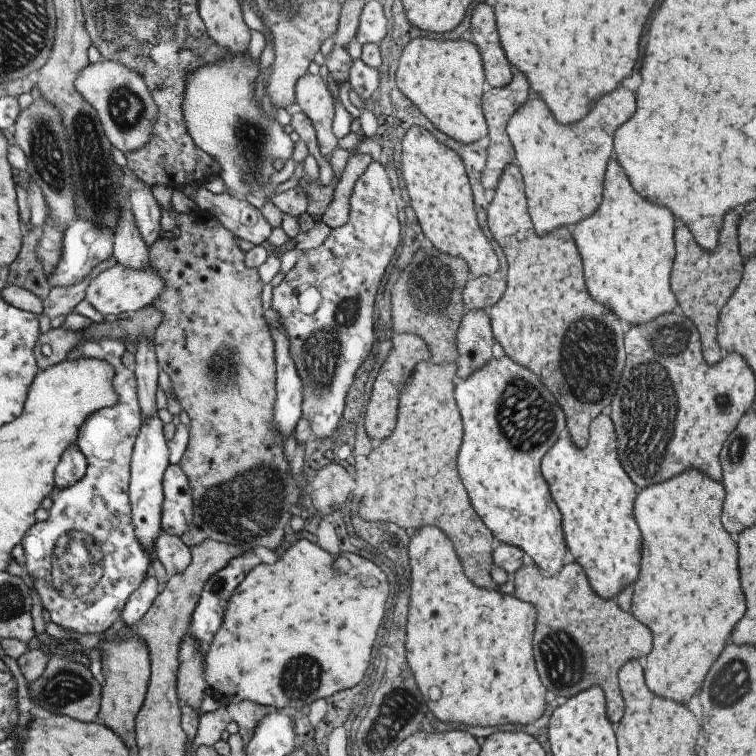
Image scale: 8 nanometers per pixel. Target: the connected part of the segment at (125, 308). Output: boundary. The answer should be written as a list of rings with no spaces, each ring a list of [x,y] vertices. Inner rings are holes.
[[[115,263],[89,282],[84,299],[102,316],[117,316],[121,312],[133,313],[144,306],[150,306],[153,300],[163,292],[163,288],[165,288],[165,282],[161,280],[161,274],[157,274],[157,270],[153,270],[151,266],[128,268]]]

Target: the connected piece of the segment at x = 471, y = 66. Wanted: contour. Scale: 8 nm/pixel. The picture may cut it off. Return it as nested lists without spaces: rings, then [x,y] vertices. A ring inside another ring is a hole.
[[[413,38],[405,43],[392,84],[433,128],[453,141],[471,144],[488,131],[482,113],[483,80],[481,57],[472,42]]]

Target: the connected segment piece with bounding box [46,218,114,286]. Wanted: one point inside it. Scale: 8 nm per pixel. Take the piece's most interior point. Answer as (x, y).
(84, 245)

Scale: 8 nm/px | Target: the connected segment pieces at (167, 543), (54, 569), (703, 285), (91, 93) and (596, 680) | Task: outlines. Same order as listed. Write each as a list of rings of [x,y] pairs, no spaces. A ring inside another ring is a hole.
[[[161,534],[154,542],[154,552],[165,569],[167,578],[181,573],[186,566],[189,566],[188,546],[185,546],[178,536]]]
[[[86,338],[77,344],[66,360],[77,358],[97,358],[101,362],[109,362],[113,366],[113,390],[117,394],[115,406],[102,408],[93,412],[77,430],[76,447],[86,460],[85,474],[81,480],[65,488],[56,488],[51,496],[51,507],[47,510],[47,519],[35,521],[20,540],[25,556],[23,573],[31,579],[37,590],[42,608],[47,610],[50,621],[62,629],[78,634],[99,634],[118,623],[119,614],[127,597],[149,575],[150,558],[143,546],[137,542],[133,526],[131,526],[130,504],[128,501],[128,480],[131,451],[135,437],[141,426],[141,412],[136,399],[136,382],[131,367],[126,368],[121,362],[125,347],[114,338],[93,340]]]
[[[727,210],[723,218],[723,226],[717,238],[717,246],[713,252],[707,254],[701,246],[695,246],[693,236],[685,226],[677,226],[673,232],[674,250],[677,258],[673,261],[673,280],[670,282],[673,298],[677,301],[677,311],[695,326],[700,342],[700,351],[707,366],[717,364],[723,357],[723,350],[719,350],[715,342],[715,322],[717,310],[725,304],[733,288],[739,284],[743,258],[739,256],[737,246],[737,220],[739,214],[735,210]]]
[[[102,59],[89,63],[77,74],[74,88],[83,100],[95,109],[101,128],[112,148],[124,153],[127,150],[137,150],[151,140],[156,106],[145,82],[135,70],[129,70],[129,66],[123,66],[121,62]]]
[[[577,562],[565,564],[553,576],[542,573],[534,564],[521,566],[512,575],[513,596],[535,608],[533,660],[541,684],[549,692],[571,698],[589,686],[601,687],[609,722],[623,714],[623,698],[617,686],[619,666],[635,656],[645,656],[651,648],[649,630],[627,612],[617,608],[615,599],[605,600],[591,590]]]

